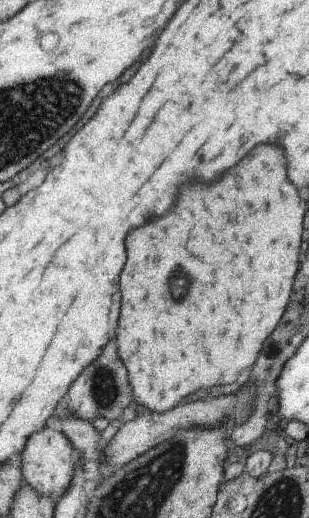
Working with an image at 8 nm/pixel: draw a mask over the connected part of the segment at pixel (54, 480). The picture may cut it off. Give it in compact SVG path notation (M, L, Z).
M45 428L31 442L27 442L27 450L23 452L22 469L25 483L35 487L42 495L51 495L59 498L67 492L71 481L74 480L74 472L77 462L76 446L62 431L57 432L53 428Z

